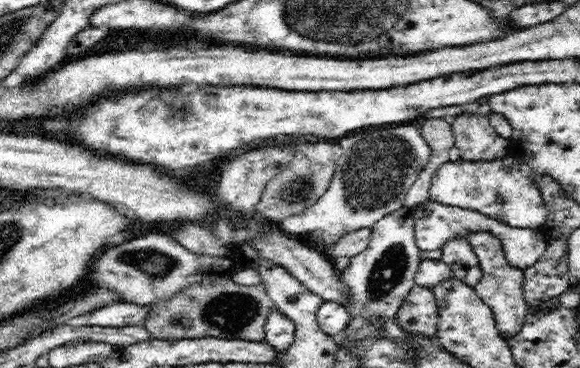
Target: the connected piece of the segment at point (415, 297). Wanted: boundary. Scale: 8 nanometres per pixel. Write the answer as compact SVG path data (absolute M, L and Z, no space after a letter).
M412 284L410 292L402 298L395 321L400 330L410 337L436 340L441 321L440 305L431 288Z

